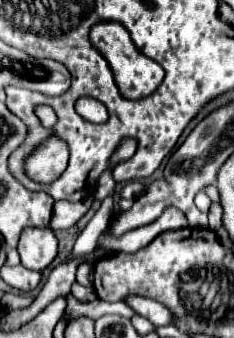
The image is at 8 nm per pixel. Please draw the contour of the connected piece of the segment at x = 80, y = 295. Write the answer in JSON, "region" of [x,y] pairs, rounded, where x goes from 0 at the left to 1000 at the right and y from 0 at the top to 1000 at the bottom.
{"region":[[[333,834],[308,840],[308,870],[316,870],[316,882],[342,888],[342,893],[393,893],[393,888],[410,888],[410,864],[402,864],[393,852],[342,846]]]}

